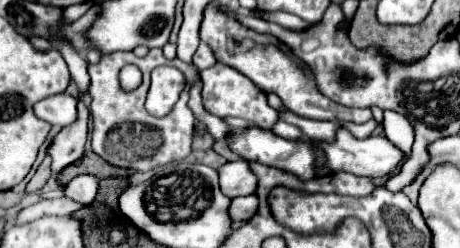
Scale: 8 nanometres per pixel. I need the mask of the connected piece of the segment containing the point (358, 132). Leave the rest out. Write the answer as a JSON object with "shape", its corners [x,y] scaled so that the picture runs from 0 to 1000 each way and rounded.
{"shape":[[[746,484],[733,488],[737,508],[752,508],[757,524],[765,524],[765,540],[774,556],[800,556],[809,540],[809,524],[822,508],[817,484],[804,484],[804,492],[791,492],[791,500],[765,500],[765,492],[752,492]]]}

